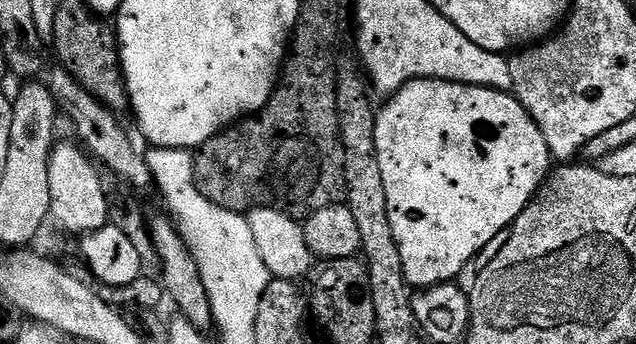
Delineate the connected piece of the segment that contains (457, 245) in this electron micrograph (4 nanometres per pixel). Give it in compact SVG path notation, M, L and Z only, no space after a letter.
M415 78L391 95L385 101L388 103L381 110L379 107L376 114L378 168L382 168L382 184L386 184L386 208L390 216L390 228L394 228L394 240L402 256L404 275L412 288L427 288L459 279L458 276L467 268L468 261L479 250L486 249L501 233L500 238L512 226L517 216L527 208L528 202L535 197L537 190L549 176L548 162L553 161L538 124L534 124L524 105L511 93L503 94L502 91L491 90L488 86L467 86L464 82L452 81L448 78Z

